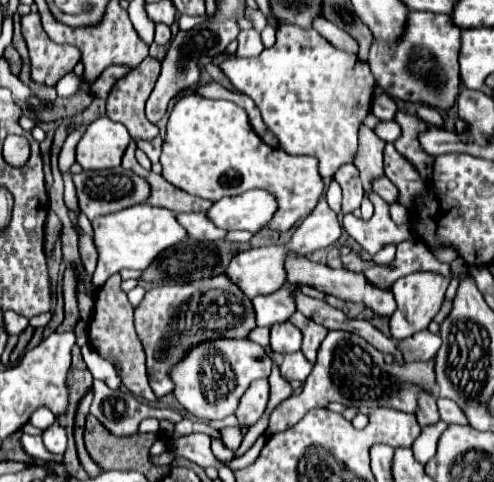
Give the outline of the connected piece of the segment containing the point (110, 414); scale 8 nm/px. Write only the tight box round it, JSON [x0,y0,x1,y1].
[91,380,181,436]

